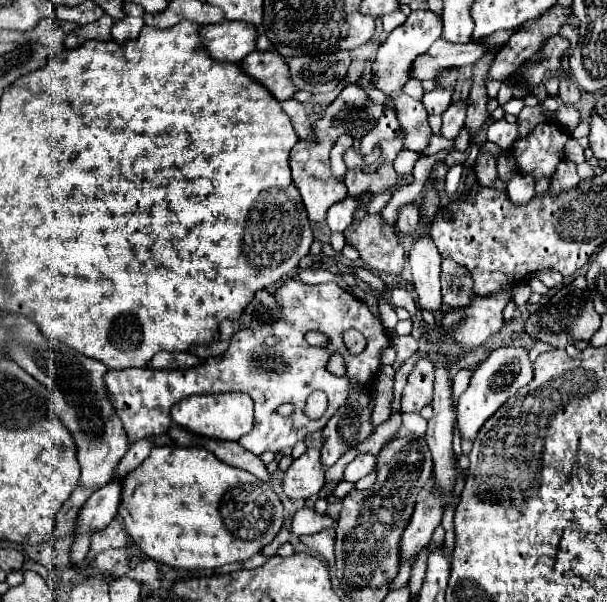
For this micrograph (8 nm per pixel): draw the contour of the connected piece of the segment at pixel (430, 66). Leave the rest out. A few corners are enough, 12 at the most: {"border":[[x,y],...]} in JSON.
{"border":[[438,39],[412,63],[410,79],[434,79],[448,65],[472,65],[484,45]]}

